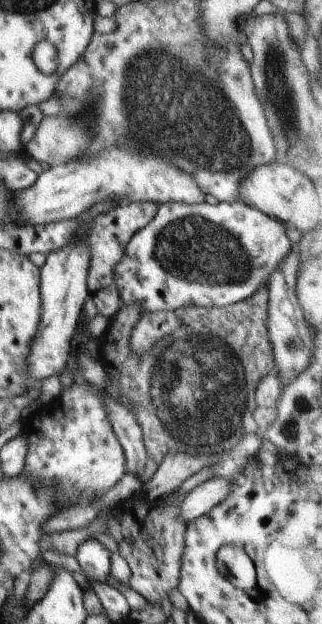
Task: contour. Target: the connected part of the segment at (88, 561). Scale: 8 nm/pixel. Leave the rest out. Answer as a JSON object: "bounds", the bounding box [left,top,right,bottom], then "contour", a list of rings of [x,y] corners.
{"bounds":[74,537,110,588],"contour":[[[92,537],[84,540],[77,547],[74,559],[85,572],[84,577],[89,588],[92,587],[94,581],[106,583],[105,578],[110,575],[110,557],[110,551]]]}

